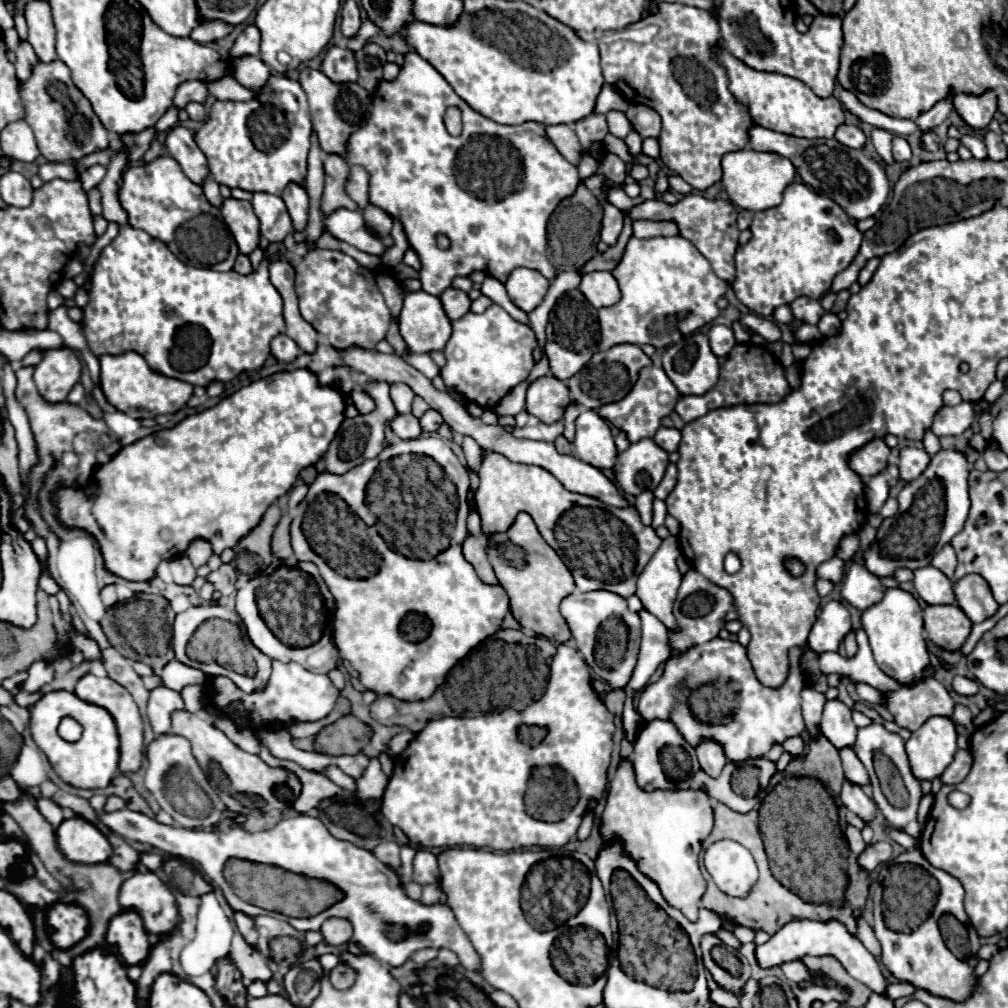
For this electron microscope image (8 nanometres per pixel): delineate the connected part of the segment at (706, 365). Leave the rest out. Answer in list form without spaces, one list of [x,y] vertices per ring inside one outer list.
[[[700,331],[684,337],[682,341],[674,343],[670,347],[666,347],[664,357],[662,357],[662,367],[682,395],[702,395],[702,393],[706,393],[708,389],[712,389],[712,385],[716,385],[718,373],[720,373],[718,357],[710,349],[708,335],[704,335]]]

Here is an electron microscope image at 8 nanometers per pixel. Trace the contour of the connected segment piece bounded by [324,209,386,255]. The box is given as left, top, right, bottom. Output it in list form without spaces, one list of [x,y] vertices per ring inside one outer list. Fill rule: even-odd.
[[[350,209],[332,211],[330,215],[324,217],[324,231],[372,255],[382,255],[386,251],[382,241],[366,229],[360,211],[350,211]]]

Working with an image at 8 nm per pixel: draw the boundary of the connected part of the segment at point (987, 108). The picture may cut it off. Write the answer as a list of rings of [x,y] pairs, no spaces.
[[[984,93],[980,97],[956,95],[954,97],[954,111],[964,119],[964,123],[976,131],[982,131],[990,125],[996,113],[996,99],[994,93]]]

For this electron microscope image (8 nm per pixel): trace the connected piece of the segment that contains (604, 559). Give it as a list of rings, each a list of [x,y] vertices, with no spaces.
[[[494,451],[484,457],[478,475],[480,487],[476,491],[476,503],[488,537],[494,531],[508,529],[514,517],[526,511],[532,515],[544,541],[566,563],[580,591],[606,589],[620,597],[634,595],[640,571],[662,543],[652,527],[642,525],[634,507],[616,509],[594,497],[572,493],[550,471],[538,465],[512,463],[506,455]]]

